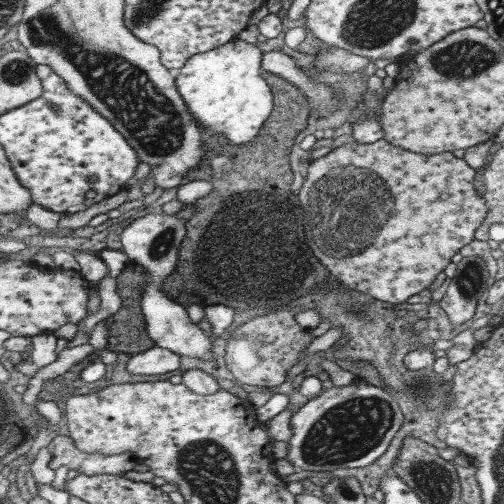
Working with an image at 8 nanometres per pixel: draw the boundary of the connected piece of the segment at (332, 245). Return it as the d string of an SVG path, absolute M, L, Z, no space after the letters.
M381 139L373 144L344 144L332 149L330 153L321 158L311 160L307 168L308 175L300 189L298 200L301 204L304 215L304 232L308 232L308 244L312 244L312 252L322 260L322 264L330 270L331 276L346 285L350 289L364 292L372 298L390 302L392 304L402 304L410 296L422 292L424 288L434 282L436 276L450 264L450 259L454 254L458 254L460 249L474 240L476 229L484 222L487 213L487 205L483 197L478 196L473 184L475 169L468 166L463 158L454 156L452 151L439 152L435 155L423 155L406 150L402 147L392 145Z

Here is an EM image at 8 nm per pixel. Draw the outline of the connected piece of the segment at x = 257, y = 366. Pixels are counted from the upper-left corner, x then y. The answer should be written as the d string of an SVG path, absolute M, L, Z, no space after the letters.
M294 306L292 308L285 307L276 312L268 312L262 318L254 317L231 332L233 336L228 340L228 345L225 348L225 361L227 368L238 382L267 389L280 386L286 380L288 370L298 363L300 351L304 347L308 348L309 343L315 338L310 336L311 330L303 329L296 322L295 316L300 311L302 311L301 306Z

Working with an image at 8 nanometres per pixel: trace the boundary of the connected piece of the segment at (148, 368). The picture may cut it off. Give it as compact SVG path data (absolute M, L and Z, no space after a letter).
M155 345L147 351L133 354L126 368L132 374L166 374L178 370L180 364L182 358L179 354Z

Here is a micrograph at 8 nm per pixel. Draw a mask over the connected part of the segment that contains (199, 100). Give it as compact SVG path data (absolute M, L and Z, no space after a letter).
M235 38L218 48L200 52L175 73L175 86L206 136L223 137L228 143L242 146L261 131L274 110L272 94L262 79L263 52L254 44Z

